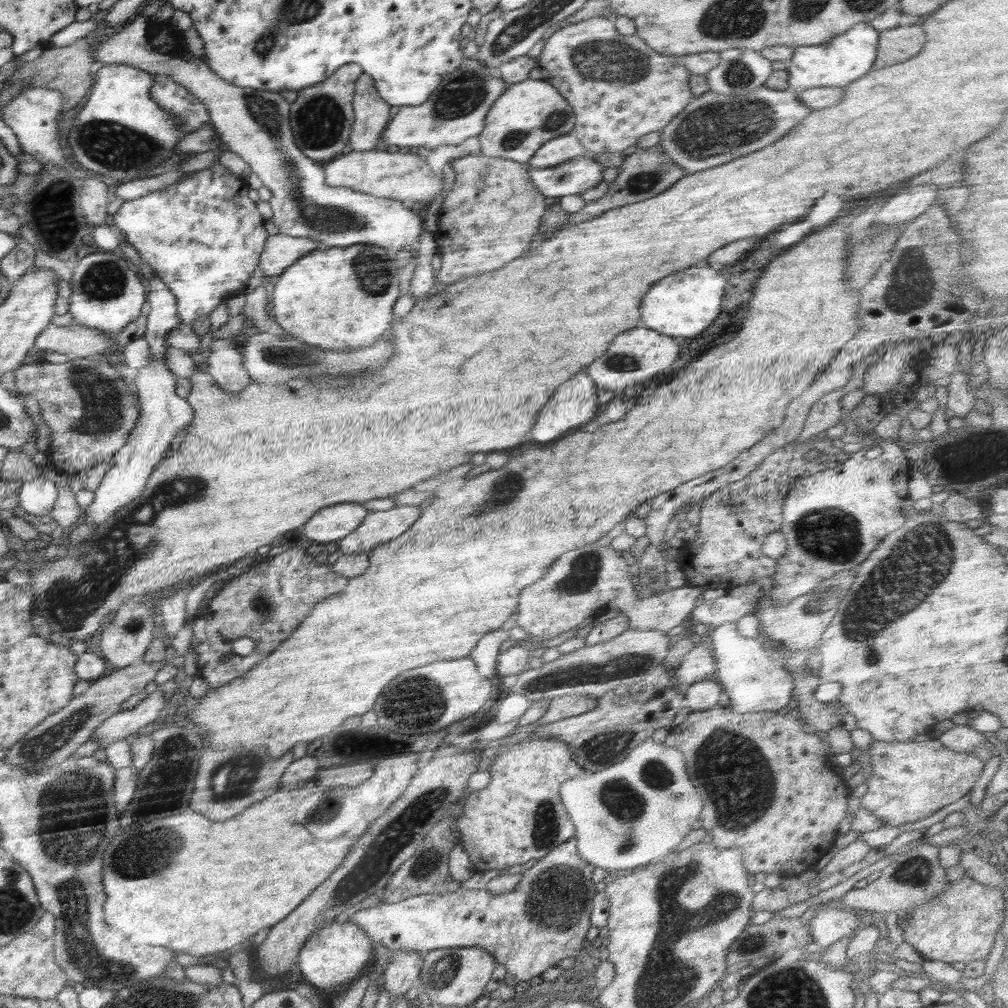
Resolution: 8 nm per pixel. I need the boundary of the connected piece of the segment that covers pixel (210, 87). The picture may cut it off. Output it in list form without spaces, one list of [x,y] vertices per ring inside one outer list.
[[[138,14],[133,20],[128,22],[125,26],[119,29],[118,33],[112,34],[112,36],[108,37],[107,40],[101,40],[98,42],[96,48],[92,50],[92,57],[94,57],[95,62],[104,66],[104,65],[112,65],[112,64],[124,64],[127,63],[129,66],[138,67],[139,70],[147,71],[152,75],[163,75],[164,77],[170,78],[173,82],[176,82],[178,85],[183,86],[183,88],[190,94],[193,95],[199,102],[208,110],[210,114],[211,126],[213,127],[217,137],[220,139],[222,143],[226,145],[226,148],[230,150],[230,152],[236,152],[240,158],[243,158],[245,162],[248,163],[248,166],[251,168],[251,172],[254,178],[259,181],[259,185],[266,186],[270,192],[272,192],[272,198],[269,201],[270,208],[272,209],[272,222],[274,222],[275,226],[278,227],[280,233],[293,236],[293,237],[306,237],[310,238],[314,241],[318,241],[318,248],[322,250],[326,250],[327,248],[332,247],[345,247],[354,244],[372,244],[378,245],[380,247],[384,247],[388,250],[394,250],[397,252],[401,249],[407,250],[416,250],[416,248],[420,248],[418,246],[419,241],[424,241],[428,239],[427,233],[425,231],[425,224],[422,222],[421,214],[418,212],[414,212],[411,209],[403,207],[403,204],[397,200],[391,200],[388,198],[379,198],[374,195],[369,195],[366,193],[361,193],[360,191],[356,191],[354,189],[348,187],[333,187],[328,186],[325,183],[325,172],[323,171],[323,163],[319,163],[317,161],[313,161],[311,158],[304,156],[304,153],[296,147],[296,144],[293,140],[292,130],[290,130],[290,114],[289,109],[291,104],[289,104],[278,92],[266,91],[263,92],[260,89],[246,89],[242,86],[234,86],[230,85],[228,82],[222,80],[218,76],[215,76],[210,70],[209,67],[205,64],[202,59],[197,59],[196,57],[172,57],[166,53],[158,52],[154,50],[150,44],[148,44],[148,26],[150,25],[151,19],[145,17],[142,14]]]

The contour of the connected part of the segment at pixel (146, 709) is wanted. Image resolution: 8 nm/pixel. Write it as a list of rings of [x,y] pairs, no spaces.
[[[156,690],[148,694],[134,708],[112,715],[91,736],[91,740],[100,743],[100,749],[106,749],[108,745],[122,739],[129,734],[144,730],[144,726],[152,726],[152,722],[160,720],[163,708],[166,706],[165,693]]]

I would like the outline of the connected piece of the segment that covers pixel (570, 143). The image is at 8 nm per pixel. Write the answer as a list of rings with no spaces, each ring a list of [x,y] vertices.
[[[569,134],[546,141],[526,163],[532,168],[546,169],[576,159],[586,152],[577,137]]]

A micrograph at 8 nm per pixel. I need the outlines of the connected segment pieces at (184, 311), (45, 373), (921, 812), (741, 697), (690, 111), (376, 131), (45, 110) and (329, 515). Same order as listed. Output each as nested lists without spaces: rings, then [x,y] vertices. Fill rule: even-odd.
[[[218,161],[214,162],[211,167],[187,173],[186,178],[182,178],[178,184],[172,184],[172,186],[164,188],[164,190],[150,192],[147,196],[132,201],[124,201],[122,207],[114,215],[109,217],[110,222],[116,225],[119,232],[124,233],[124,236],[126,236],[124,240],[134,245],[141,261],[148,263],[155,274],[158,275],[158,277],[162,279],[162,282],[168,285],[168,289],[174,293],[174,296],[176,296],[176,307],[178,307],[178,317],[180,317],[180,322],[192,325],[198,317],[210,315],[221,302],[228,302],[230,297],[234,297],[234,295],[244,292],[248,285],[248,280],[259,265],[260,255],[264,250],[269,235],[263,228],[265,220],[259,214],[256,203],[247,196],[248,189],[249,186],[247,180],[232,174],[228,168],[220,164]]]
[[[105,356],[100,357],[98,360],[90,360],[88,357],[71,357],[69,361],[61,364],[48,364],[48,361],[46,361],[46,364],[38,364],[38,362],[36,362],[36,366],[34,363],[22,364],[14,371],[15,385],[17,386],[18,392],[20,392],[22,396],[29,398],[30,401],[33,401],[34,407],[40,410],[39,415],[42,415],[44,424],[50,428],[50,436],[48,436],[48,438],[50,438],[50,443],[45,450],[45,454],[50,454],[48,458],[52,458],[54,462],[58,462],[58,460],[68,460],[68,458],[80,458],[80,460],[92,460],[92,462],[96,462],[95,464],[97,465],[103,460],[110,461],[110,458],[115,456],[115,454],[123,448],[124,444],[127,444],[128,440],[126,440],[126,438],[131,438],[132,430],[134,430],[136,424],[139,424],[139,418],[141,416],[140,402],[139,395],[136,394],[134,390],[134,385],[125,383],[120,369],[114,368],[108,363],[108,360],[102,360],[102,358],[105,358]]]
[[[927,737],[904,742],[874,740],[868,753],[872,773],[864,780],[867,791],[860,796],[860,806],[884,819],[884,824],[898,828],[928,818],[969,794],[986,763],[973,753],[950,750],[938,739]]]
[[[725,623],[711,628],[712,650],[716,661],[714,680],[728,695],[728,706],[737,713],[757,713],[778,711],[793,699],[795,679],[788,669],[764,650],[758,638],[742,636],[737,631],[737,623]]]
[[[763,84],[750,98],[709,91],[699,98],[693,98],[684,110],[672,118],[662,130],[661,140],[655,146],[666,153],[676,165],[680,165],[680,168],[686,169],[686,175],[694,174],[771,146],[776,140],[791,132],[792,128],[798,126],[806,116],[810,116],[810,112],[812,110],[804,106],[796,96],[796,91],[789,87],[784,90],[772,90]]]
[[[363,73],[355,83],[353,98],[355,115],[348,144],[354,152],[381,147],[383,133],[387,130],[391,119],[390,107],[379,98],[372,78]]]
[[[28,86],[1,108],[1,120],[16,135],[20,149],[24,150],[24,153],[32,154],[36,162],[40,162],[42,166],[54,164],[59,171],[63,170],[66,164],[62,142],[60,142],[60,118],[62,118],[63,103],[64,95],[58,90]]]
[[[343,502],[318,510],[304,524],[304,536],[316,542],[340,541],[356,530],[370,511],[363,503]]]

